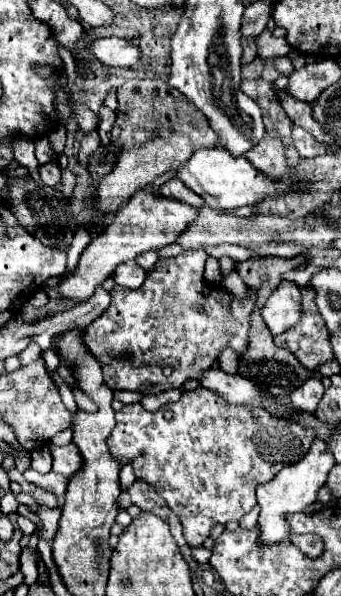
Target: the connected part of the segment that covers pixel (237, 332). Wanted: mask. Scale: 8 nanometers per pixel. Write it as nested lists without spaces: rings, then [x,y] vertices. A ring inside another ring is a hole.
[[[188,251],[178,257],[168,259],[168,267],[160,259],[152,271],[148,271],[146,281],[140,289],[126,289],[126,287],[114,287],[110,291],[112,303],[108,311],[102,313],[92,325],[84,329],[84,343],[92,351],[92,355],[100,361],[104,383],[110,389],[130,389],[138,393],[162,393],[168,389],[180,387],[188,379],[202,377],[204,371],[214,367],[218,361],[218,355],[222,349],[230,347],[238,355],[242,355],[248,347],[248,331],[250,331],[250,313],[256,305],[256,291],[248,289],[248,295],[244,299],[238,299],[236,295],[230,295],[230,303],[224,305],[222,297],[224,291],[212,283],[204,283],[204,263],[206,263],[204,251]]]

